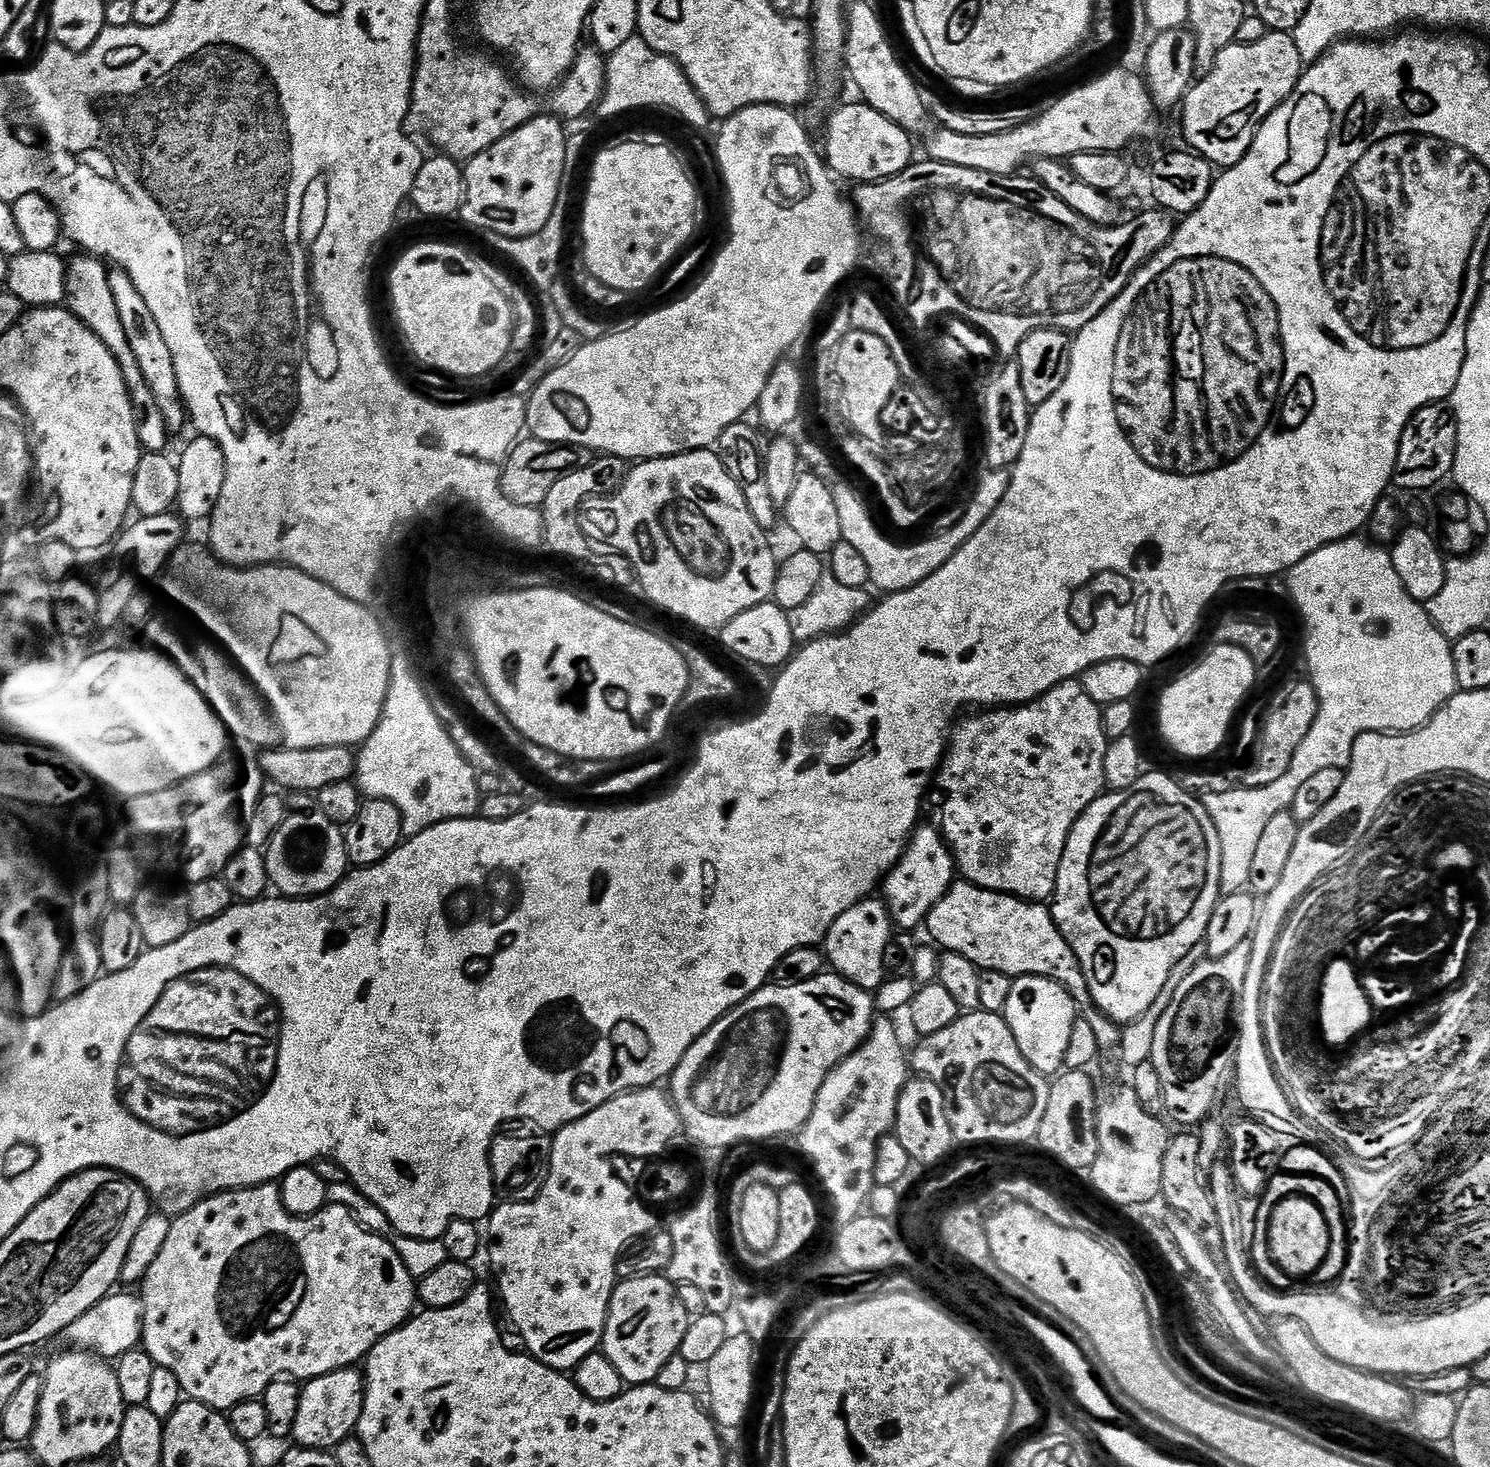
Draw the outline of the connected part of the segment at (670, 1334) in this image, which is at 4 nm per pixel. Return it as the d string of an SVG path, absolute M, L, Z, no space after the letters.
M664 1274L635 1276L617 1283L608 1311L602 1351L610 1362L614 1362L625 1385L653 1383L658 1370L679 1353L682 1337L688 1329L690 1311L676 1292L679 1292L677 1285Z

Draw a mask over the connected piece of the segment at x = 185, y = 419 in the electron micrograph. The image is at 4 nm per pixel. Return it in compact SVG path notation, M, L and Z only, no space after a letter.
M113 267L108 273L110 278L110 291L114 294L114 303L118 306L118 314L122 317L122 327L126 329L126 339L134 349L134 355L138 358L138 366L158 401L158 408L162 410L162 416L166 418L166 426L169 433L180 432L189 423L190 417L184 406L184 399L180 396L178 386L178 374L174 370L174 354L170 354L170 346L166 346L166 338L150 306L146 306L142 294L138 294L138 286L122 269Z

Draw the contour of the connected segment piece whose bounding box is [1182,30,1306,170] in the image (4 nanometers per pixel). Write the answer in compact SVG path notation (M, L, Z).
M1269 30L1264 37L1258 39L1258 42L1246 42L1245 44L1234 42L1230 46L1226 46L1226 50L1222 50L1218 54L1218 58L1214 62L1210 74L1199 77L1192 87L1189 88L1182 101L1182 109L1184 108L1184 136L1188 139L1187 147L1195 152L1196 155L1206 157L1213 166L1220 170L1233 168L1238 162L1242 162L1242 158L1250 150L1250 146L1254 142L1254 138L1258 134L1262 122L1296 89L1296 83L1304 75L1305 67L1304 59L1298 54L1298 46L1294 46L1294 38L1291 31L1288 30Z

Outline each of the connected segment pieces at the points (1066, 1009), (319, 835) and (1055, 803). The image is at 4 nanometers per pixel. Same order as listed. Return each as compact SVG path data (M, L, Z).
M1017 976L1012 981L1010 998L1002 1015L1010 1026L1010 1034L1014 1034L1014 1042L1018 1042L1018 1050L1022 1050L1022 1058L1043 1076L1055 1077L1064 1068L1070 1034L1074 1034L1078 1019L1072 995L1045 976Z
M319 803L304 804L287 813L264 852L268 879L284 898L315 898L333 892L350 871L344 828L330 822Z
M1074 679L1054 686L1054 690L1042 694L1037 700L1031 700L1029 704L980 710L955 721L948 737L948 750L944 754L943 762L936 770L934 787L930 792L930 804L936 807L936 812L940 815L940 821L938 821L940 835L944 837L944 841L951 848L959 875L967 883L977 884L979 888L985 888L991 892L1005 892L1008 896L1017 896L1019 900L1051 901L1052 893L1056 891L1056 875L1058 866L1062 862L1062 850L1066 850L1066 838L1070 838L1070 830L1074 826L1074 822L1078 822L1080 815L1106 791L1104 782L1106 750L1110 742L1106 738L1106 730L1102 726L1103 717L1102 706L1098 702L1094 702L1094 698L1090 698L1090 694L1086 694L1084 685L1079 679Z

